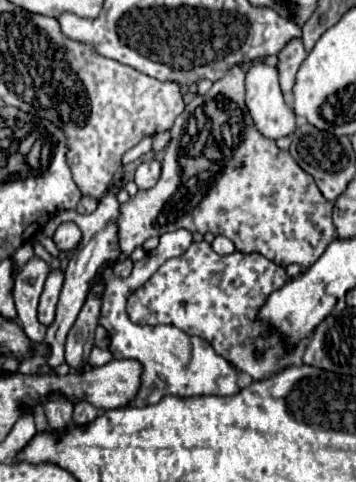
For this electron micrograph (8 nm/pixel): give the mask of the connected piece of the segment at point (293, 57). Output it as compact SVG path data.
M292 40L280 54L278 54L278 72L280 72L280 88L288 104L292 104L292 86L296 82L296 70L300 70L308 52L304 50L300 40Z

